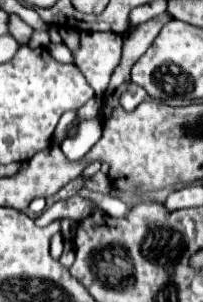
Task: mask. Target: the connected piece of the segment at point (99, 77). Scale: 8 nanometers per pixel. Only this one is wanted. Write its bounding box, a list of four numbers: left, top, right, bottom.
[73,33,123,97]

